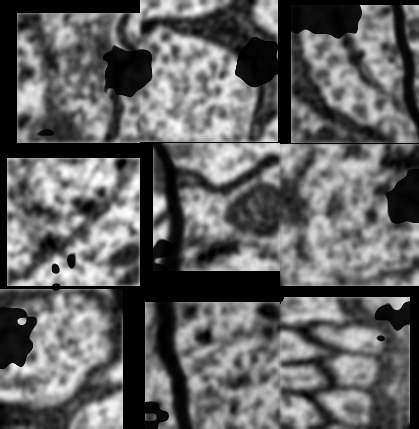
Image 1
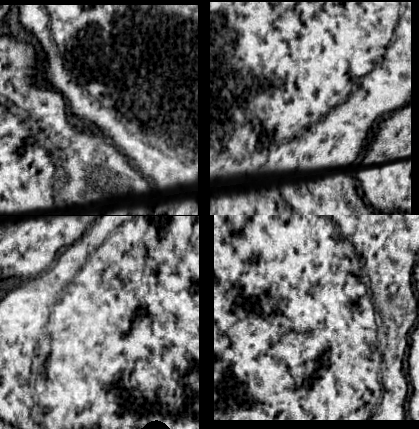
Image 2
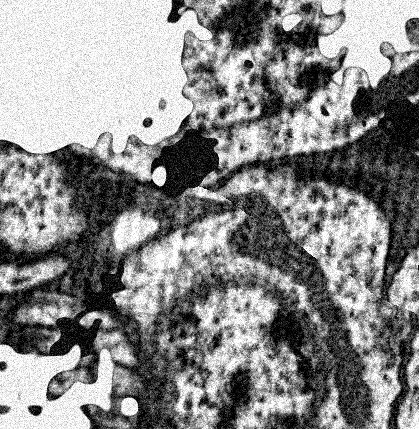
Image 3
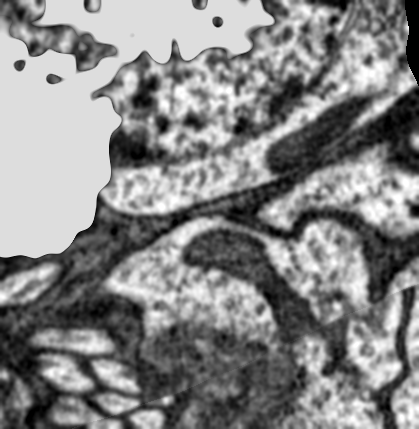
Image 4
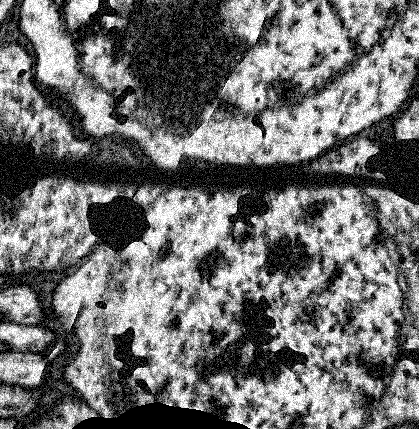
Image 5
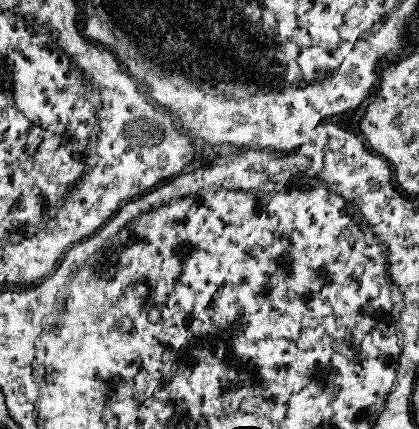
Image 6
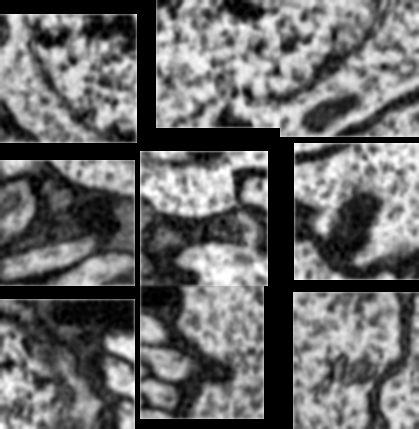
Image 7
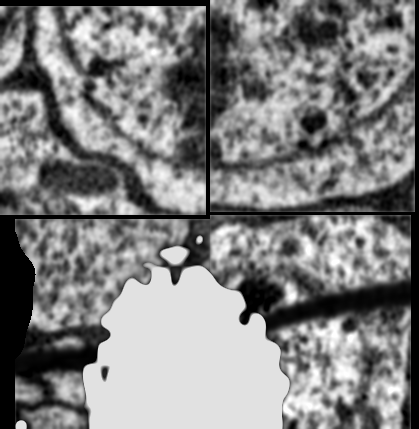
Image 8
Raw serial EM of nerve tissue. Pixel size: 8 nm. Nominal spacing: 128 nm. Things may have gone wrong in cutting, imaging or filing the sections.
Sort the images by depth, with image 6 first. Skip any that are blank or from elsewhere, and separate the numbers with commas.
6, 2, 5, 8, 1, 3, 4, 7

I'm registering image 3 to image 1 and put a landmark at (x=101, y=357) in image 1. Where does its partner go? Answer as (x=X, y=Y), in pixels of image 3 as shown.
(x=113, y=223)

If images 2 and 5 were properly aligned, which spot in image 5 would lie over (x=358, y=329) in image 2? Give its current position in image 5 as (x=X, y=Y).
(x=393, y=285)

